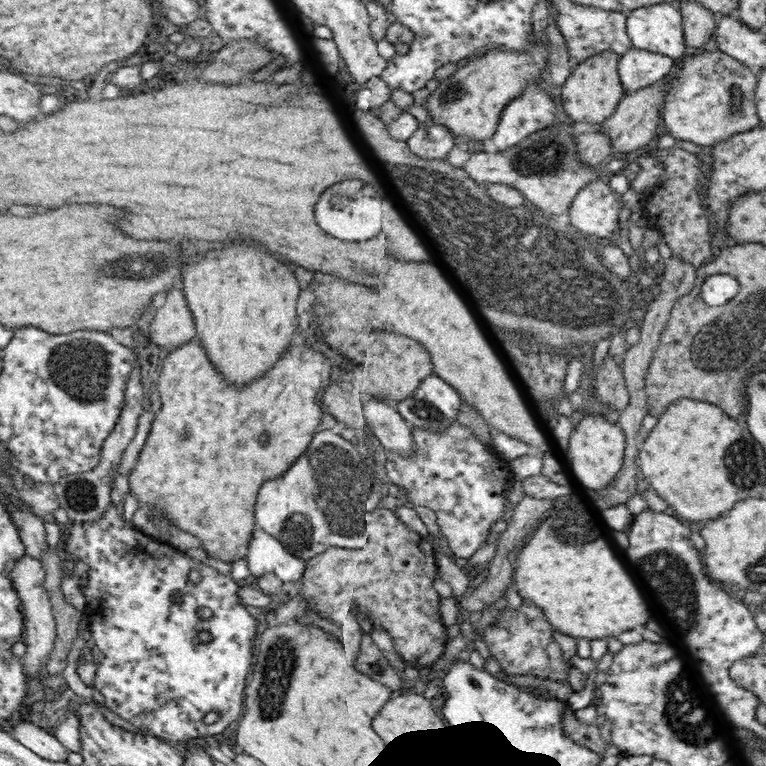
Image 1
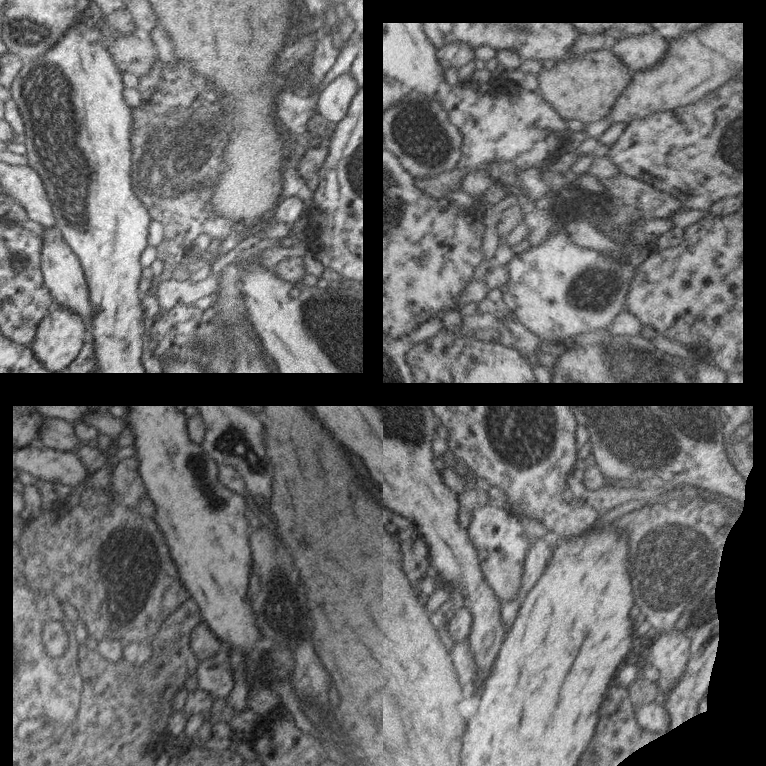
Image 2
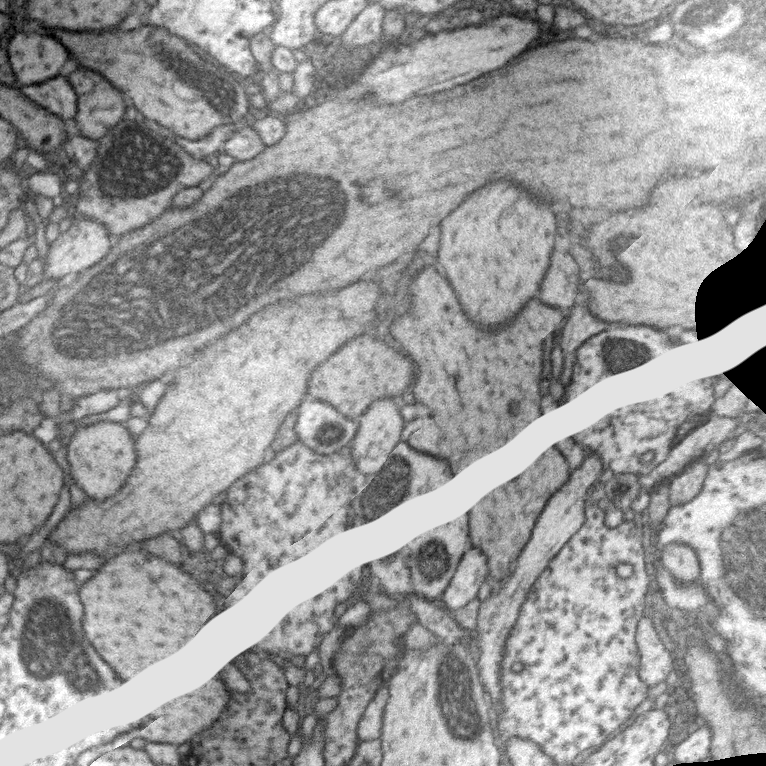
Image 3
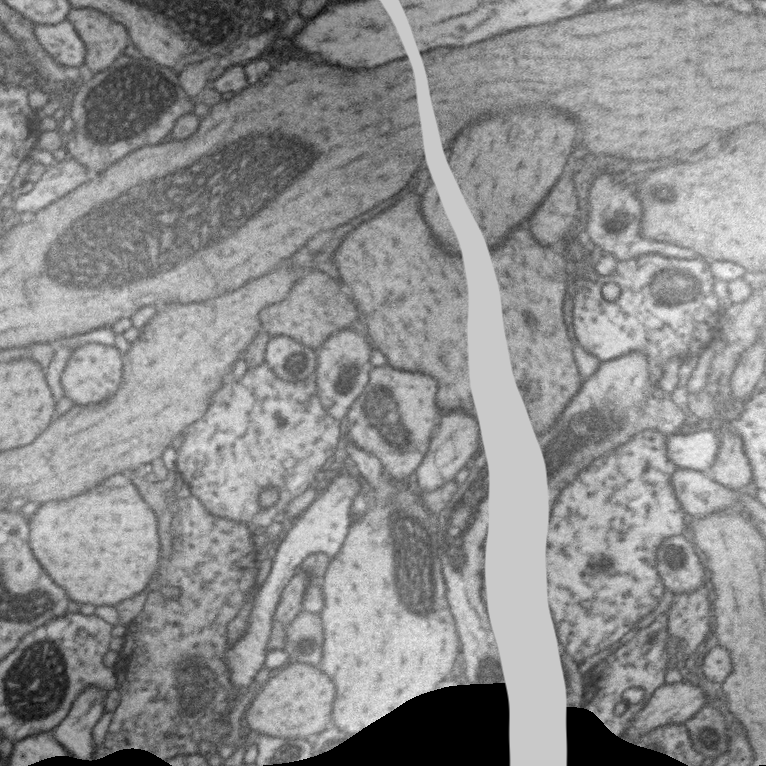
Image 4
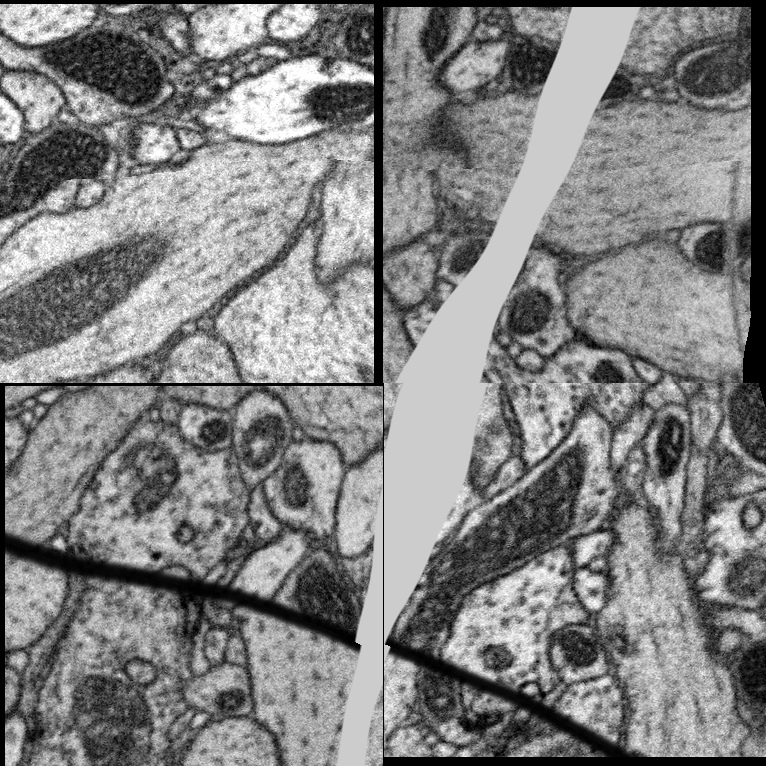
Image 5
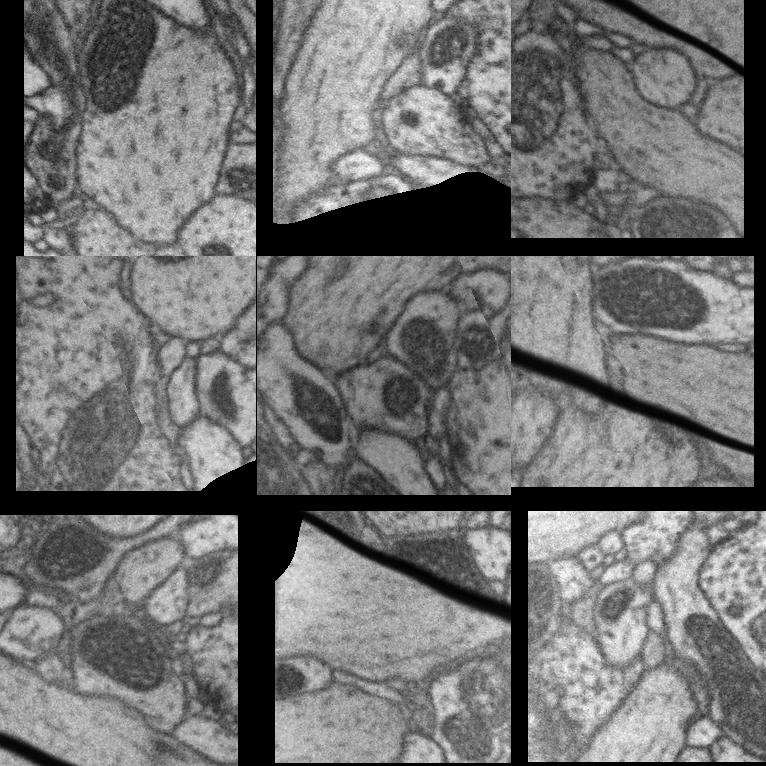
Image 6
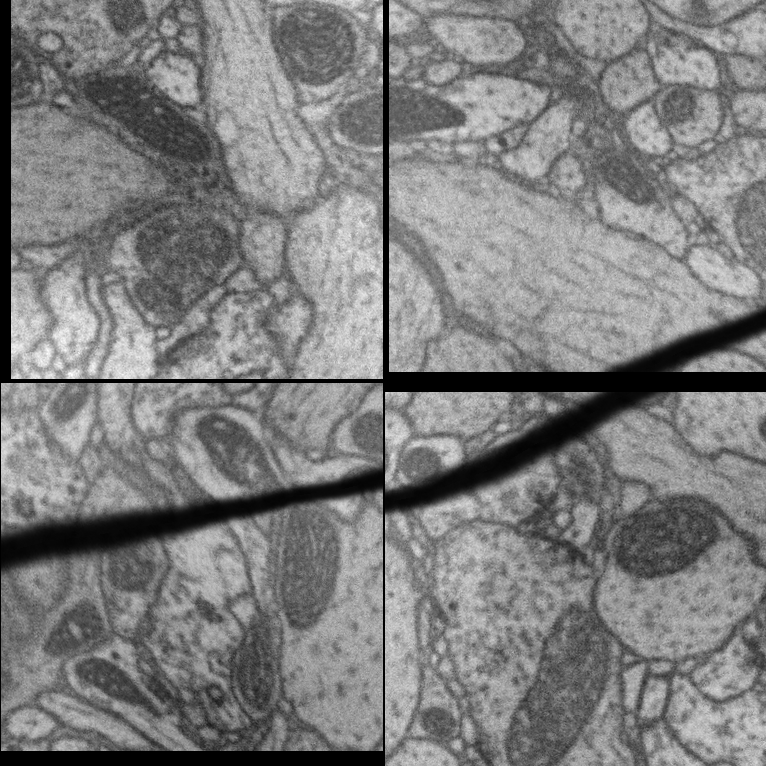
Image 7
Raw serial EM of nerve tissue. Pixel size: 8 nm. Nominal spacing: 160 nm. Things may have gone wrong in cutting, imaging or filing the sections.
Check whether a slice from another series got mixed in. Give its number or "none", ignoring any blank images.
2

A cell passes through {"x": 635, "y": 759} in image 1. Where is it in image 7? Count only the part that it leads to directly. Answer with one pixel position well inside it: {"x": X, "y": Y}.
{"x": 656, "y": 695}

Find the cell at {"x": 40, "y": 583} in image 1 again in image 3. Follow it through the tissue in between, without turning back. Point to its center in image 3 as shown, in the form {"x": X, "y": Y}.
{"x": 680, "y": 563}

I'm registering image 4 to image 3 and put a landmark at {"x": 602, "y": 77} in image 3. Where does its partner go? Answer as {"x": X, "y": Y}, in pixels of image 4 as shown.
{"x": 654, "y": 40}

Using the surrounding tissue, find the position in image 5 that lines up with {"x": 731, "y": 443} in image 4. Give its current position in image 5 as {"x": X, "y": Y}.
{"x": 666, "y": 537}

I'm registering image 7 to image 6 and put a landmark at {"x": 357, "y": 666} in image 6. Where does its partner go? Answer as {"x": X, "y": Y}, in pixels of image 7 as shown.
{"x": 36, "y": 241}

